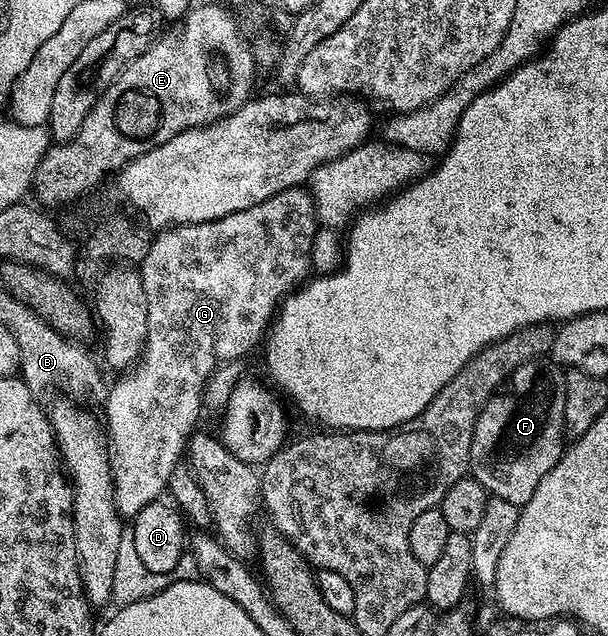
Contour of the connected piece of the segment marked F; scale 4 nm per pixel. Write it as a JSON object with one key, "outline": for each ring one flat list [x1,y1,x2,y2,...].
{"outline":[[536,359,517,367,517,371,511,373,505,388,496,392,495,396,485,403,473,431,469,473,482,483,491,497,500,497,505,499,505,503,522,507,529,499,533,499,537,483,541,483,541,479,545,479,545,475,549,475,552,467,559,462,565,448,563,420,566,390,567,374,564,366,551,359]]}

